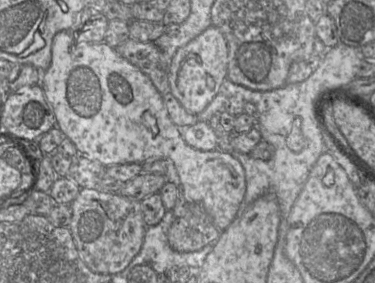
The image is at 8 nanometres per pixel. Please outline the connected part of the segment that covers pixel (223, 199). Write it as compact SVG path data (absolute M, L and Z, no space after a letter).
M69 31L58 32L52 42L51 63L41 73L40 86L55 115L56 127L73 142L79 155L98 161L105 167L142 164L150 158L169 160L178 173L186 201L201 205L220 231L225 230L239 214L246 192L245 171L239 160L219 148L200 151L189 146L182 130L170 119L163 96L149 76L106 42L80 42Z

